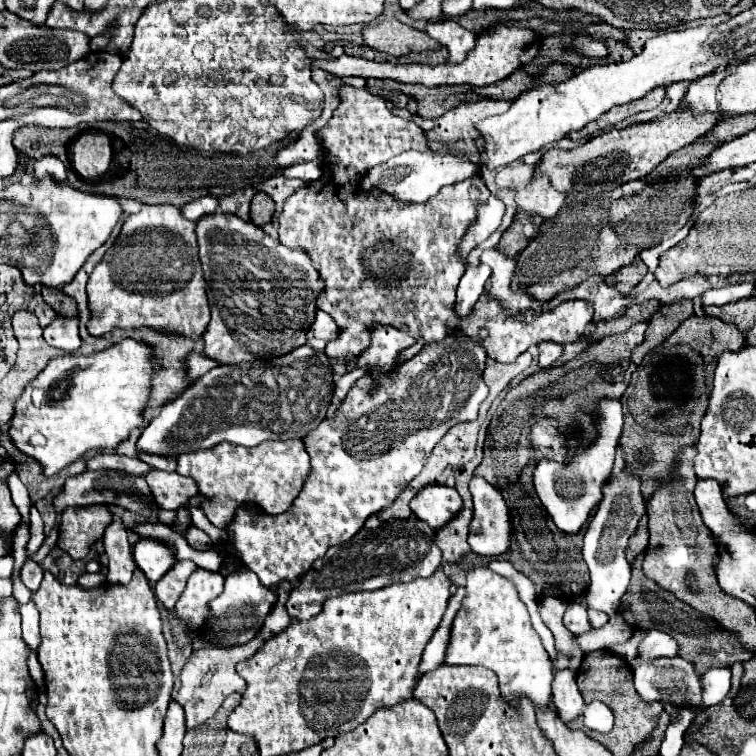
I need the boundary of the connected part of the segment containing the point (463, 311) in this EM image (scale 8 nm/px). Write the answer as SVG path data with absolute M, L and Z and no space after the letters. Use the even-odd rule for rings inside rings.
M467 264L467 270L457 286L457 300L455 300L455 314L459 318L467 318L473 312L473 306L477 304L479 296L485 290L485 282L489 280L491 272L485 264L479 266L471 266Z

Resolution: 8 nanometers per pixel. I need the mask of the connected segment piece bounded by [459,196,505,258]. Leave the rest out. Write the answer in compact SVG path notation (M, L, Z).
M491 196L487 200L487 204L483 204L479 208L477 224L473 224L473 228L469 228L469 232L465 234L465 240L459 246L461 258L465 258L479 242L483 242L489 234L493 234L499 228L503 214L505 214L505 204L499 198Z

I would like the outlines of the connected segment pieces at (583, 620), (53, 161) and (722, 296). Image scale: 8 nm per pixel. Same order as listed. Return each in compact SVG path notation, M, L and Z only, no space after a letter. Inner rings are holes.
M575 602L567 606L565 616L563 616L563 624L573 634L585 634L585 632L593 630L593 626L589 622L589 616L587 616L587 608L583 604L575 604Z
M43 156L41 160L35 162L33 170L35 170L35 176L53 174L53 178L57 178L57 180L65 178L65 164L57 156Z
M745 282L739 286L729 286L729 288L717 288L717 290L705 290L703 292L703 304L731 304L737 300L745 300L755 294L755 282Z

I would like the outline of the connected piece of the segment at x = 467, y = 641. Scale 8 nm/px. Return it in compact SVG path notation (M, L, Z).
M473 568L467 572L465 588L467 596L455 616L445 662L493 670L499 678L501 696L511 706L519 706L519 700L527 698L541 710L549 708L553 704L553 664L539 634L531 626L527 606L521 602L515 586L489 568Z

